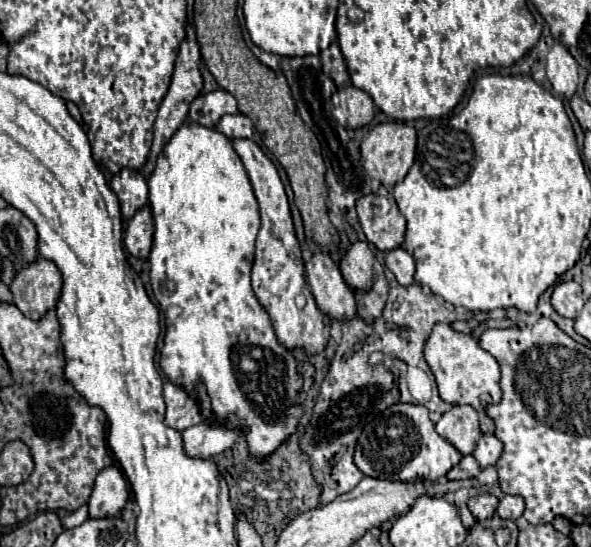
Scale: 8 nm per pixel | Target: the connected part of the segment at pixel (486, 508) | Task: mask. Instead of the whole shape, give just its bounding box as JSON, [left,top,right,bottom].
[468,494,498,520]

